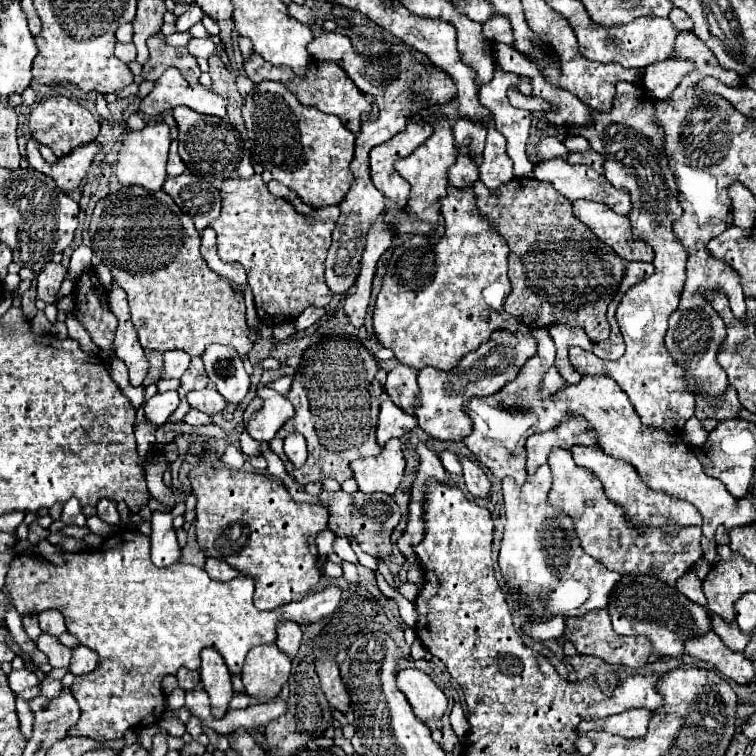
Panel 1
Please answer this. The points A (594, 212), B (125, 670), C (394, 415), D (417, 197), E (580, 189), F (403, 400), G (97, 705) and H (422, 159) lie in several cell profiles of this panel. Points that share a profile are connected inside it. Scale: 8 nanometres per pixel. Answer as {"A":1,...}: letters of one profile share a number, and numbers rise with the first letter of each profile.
{"A":1,"B":2,"C":3,"D":4,"E":5,"F":6,"G":2,"H":4}

